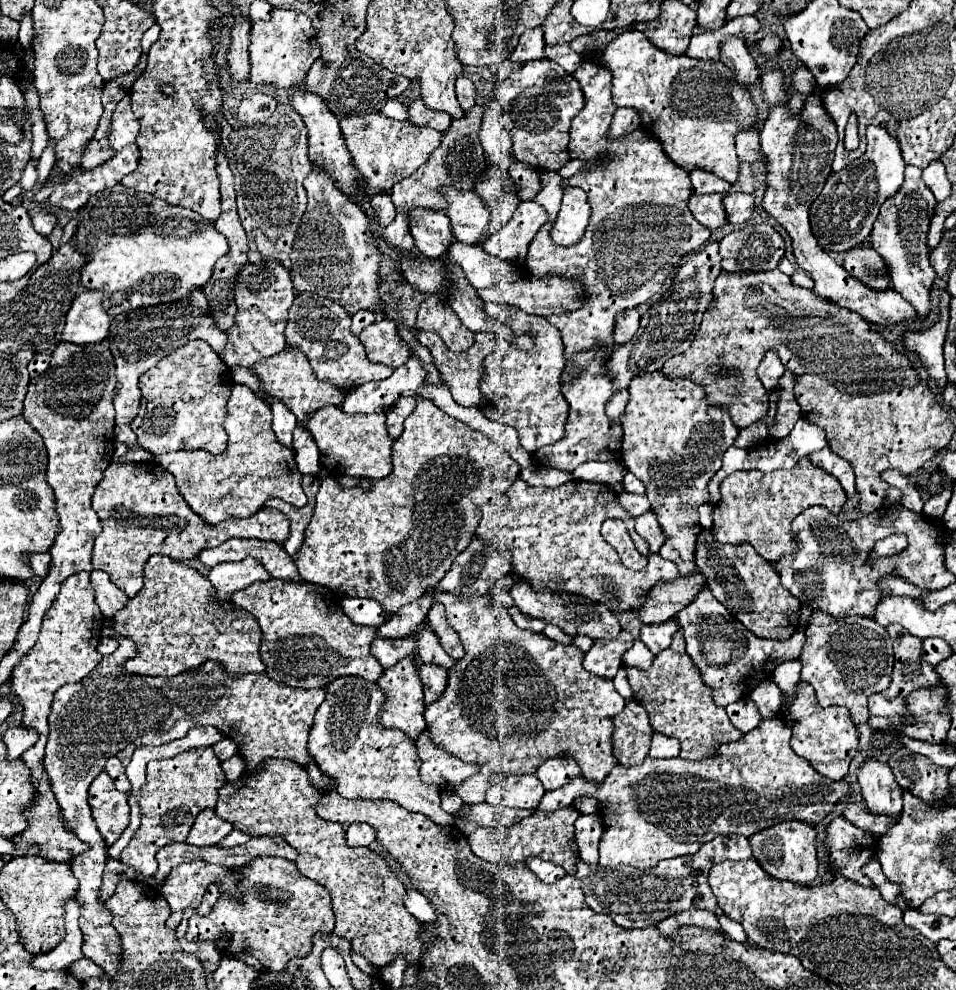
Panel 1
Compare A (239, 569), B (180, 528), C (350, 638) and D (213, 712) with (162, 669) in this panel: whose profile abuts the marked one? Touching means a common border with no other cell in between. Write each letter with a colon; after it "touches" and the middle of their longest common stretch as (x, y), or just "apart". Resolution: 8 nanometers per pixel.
A: touches (215, 591)
B: touches (144, 566)
C: touches (258, 627)
D: touches (177, 673)

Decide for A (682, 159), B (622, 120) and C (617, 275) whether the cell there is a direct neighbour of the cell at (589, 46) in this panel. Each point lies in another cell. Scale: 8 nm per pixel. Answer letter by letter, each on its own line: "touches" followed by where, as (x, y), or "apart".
A: touches (606, 46)
B: apart
C: touches (589, 61)

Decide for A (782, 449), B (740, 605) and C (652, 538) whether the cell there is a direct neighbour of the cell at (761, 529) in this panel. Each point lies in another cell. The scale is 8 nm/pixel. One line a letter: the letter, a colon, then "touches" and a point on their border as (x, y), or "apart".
A: touches (755, 469)
B: touches (741, 544)
C: apart

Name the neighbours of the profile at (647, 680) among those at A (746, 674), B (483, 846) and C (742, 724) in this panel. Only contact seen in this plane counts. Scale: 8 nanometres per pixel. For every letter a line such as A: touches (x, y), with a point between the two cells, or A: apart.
A: touches (699, 671)
B: apart
C: touches (732, 722)

